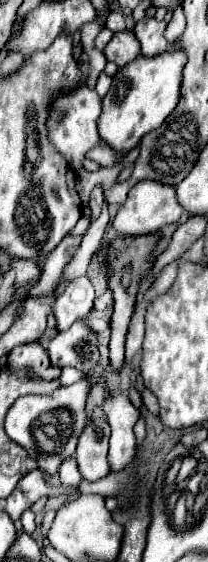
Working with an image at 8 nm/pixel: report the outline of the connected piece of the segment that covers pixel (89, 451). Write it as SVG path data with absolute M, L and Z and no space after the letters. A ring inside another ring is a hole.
M95 409L89 425L77 443L77 465L87 481L97 481L109 473L107 463L109 447L109 423L101 409Z

